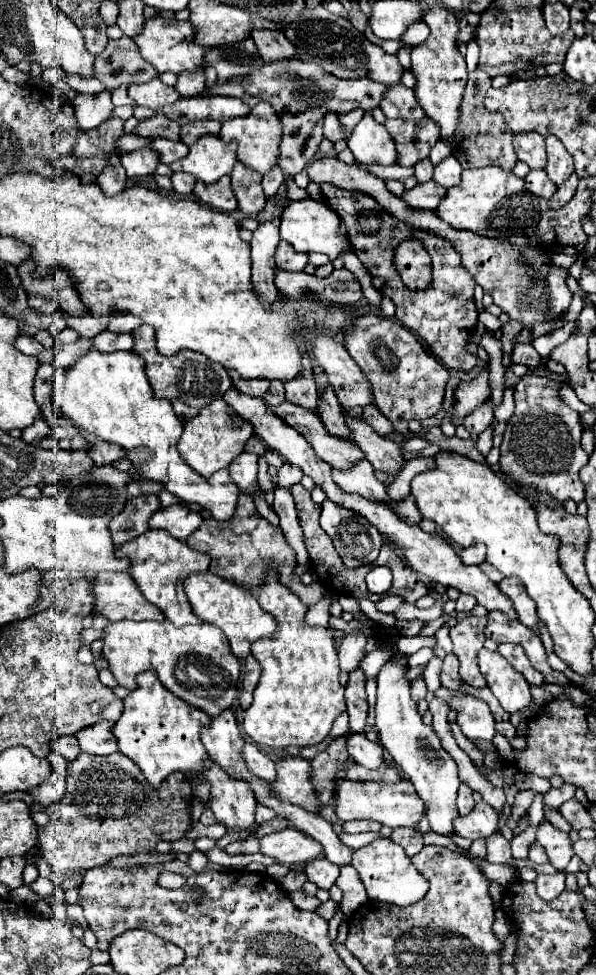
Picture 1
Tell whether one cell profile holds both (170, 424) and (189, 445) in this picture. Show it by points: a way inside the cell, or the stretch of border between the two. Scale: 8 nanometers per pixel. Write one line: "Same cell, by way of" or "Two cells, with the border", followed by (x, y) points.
Two cells, with the border (184, 420), (183, 432), (178, 442), (178, 450), (185, 463), (199, 473), (199, 475), (206, 478), (210, 478), (219, 470), (227, 469)

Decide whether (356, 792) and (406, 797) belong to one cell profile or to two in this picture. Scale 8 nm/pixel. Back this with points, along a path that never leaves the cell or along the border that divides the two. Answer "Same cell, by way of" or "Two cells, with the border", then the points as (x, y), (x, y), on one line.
Same cell, by way of (382, 802)

